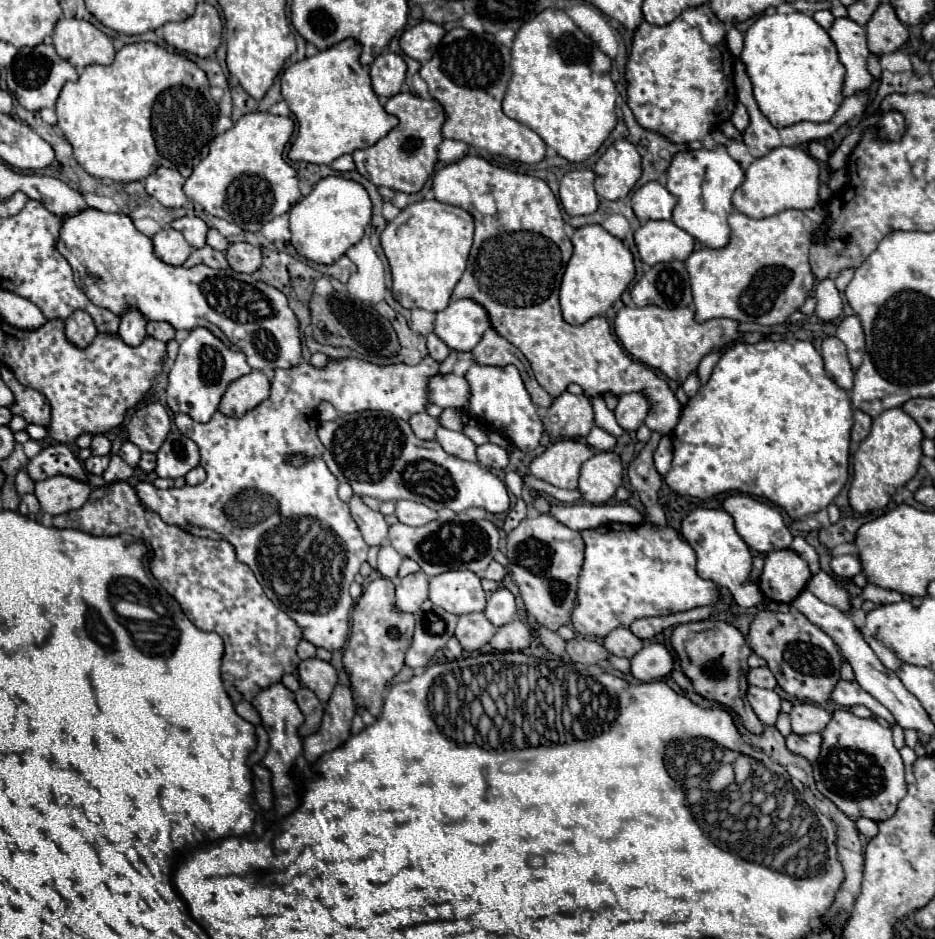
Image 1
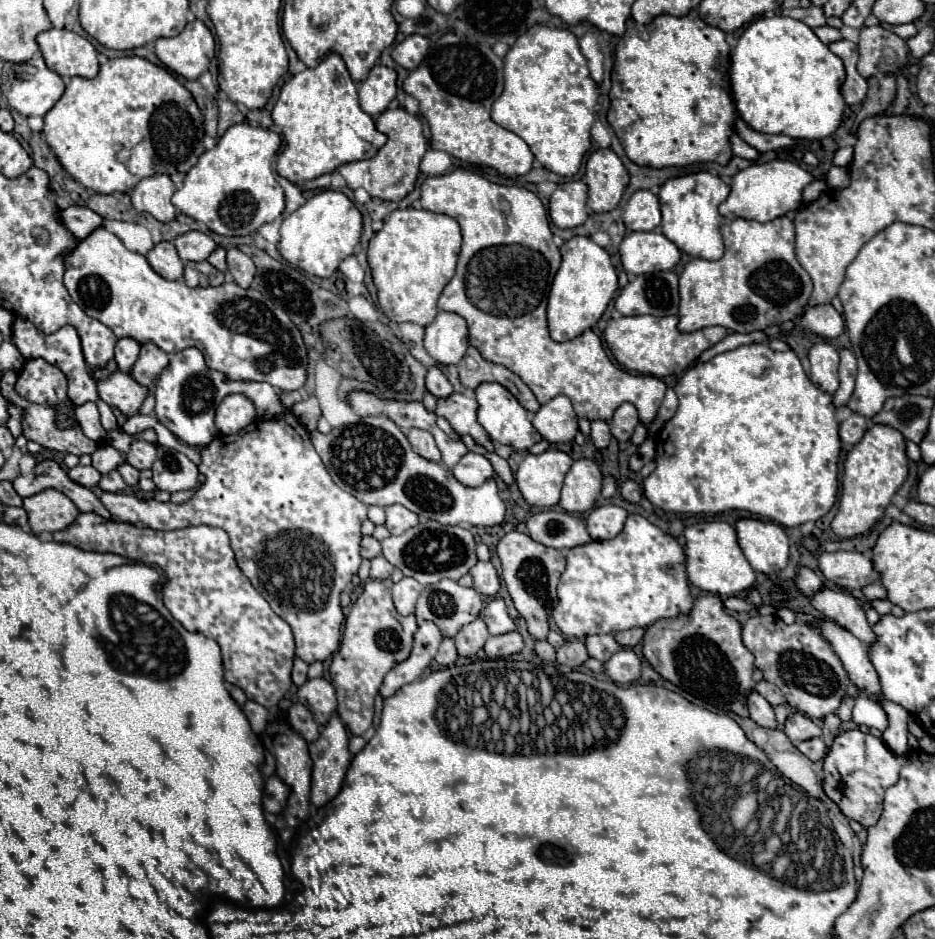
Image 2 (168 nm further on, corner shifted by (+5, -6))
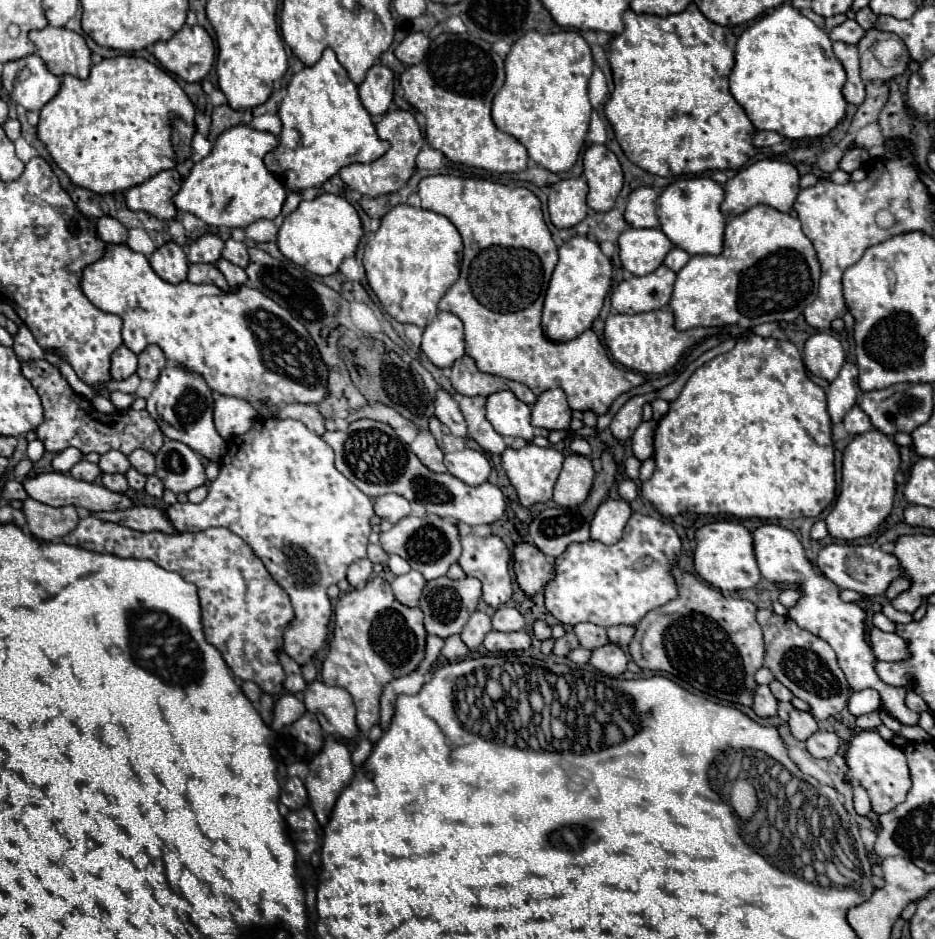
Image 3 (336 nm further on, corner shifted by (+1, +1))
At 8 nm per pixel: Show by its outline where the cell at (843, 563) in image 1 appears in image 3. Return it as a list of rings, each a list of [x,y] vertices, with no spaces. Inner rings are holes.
[[[829,544],[817,556],[819,570],[839,588],[849,588],[865,596],[877,596],[901,576],[901,566],[893,554],[885,554],[873,546],[851,546],[851,544]]]

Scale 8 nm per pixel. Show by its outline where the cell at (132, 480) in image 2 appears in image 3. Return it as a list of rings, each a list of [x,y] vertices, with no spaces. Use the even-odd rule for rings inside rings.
[[[129,468],[125,476],[127,476],[131,488],[135,488],[135,490],[143,490],[143,486],[145,486],[145,476],[143,476],[143,474],[139,474],[135,468]]]

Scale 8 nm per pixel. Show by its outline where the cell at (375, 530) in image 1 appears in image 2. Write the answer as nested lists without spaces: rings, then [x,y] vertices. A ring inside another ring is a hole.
[[[363,537],[363,541],[361,541],[361,557],[371,561],[371,559],[375,559],[379,555],[381,555],[381,543],[377,539],[373,539],[373,537]]]

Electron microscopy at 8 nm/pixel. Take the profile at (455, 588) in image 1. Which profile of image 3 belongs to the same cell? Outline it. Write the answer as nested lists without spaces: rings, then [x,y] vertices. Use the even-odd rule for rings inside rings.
[[[447,576],[431,580],[425,584],[419,608],[425,614],[425,628],[429,634],[447,638],[451,634],[459,634],[463,626],[467,624],[467,618],[477,610],[481,598],[481,582],[477,578],[463,578],[463,580],[451,580]]]

